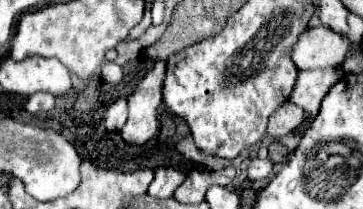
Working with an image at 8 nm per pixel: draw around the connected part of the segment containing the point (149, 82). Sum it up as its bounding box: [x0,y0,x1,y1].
[120,61,166,145]

